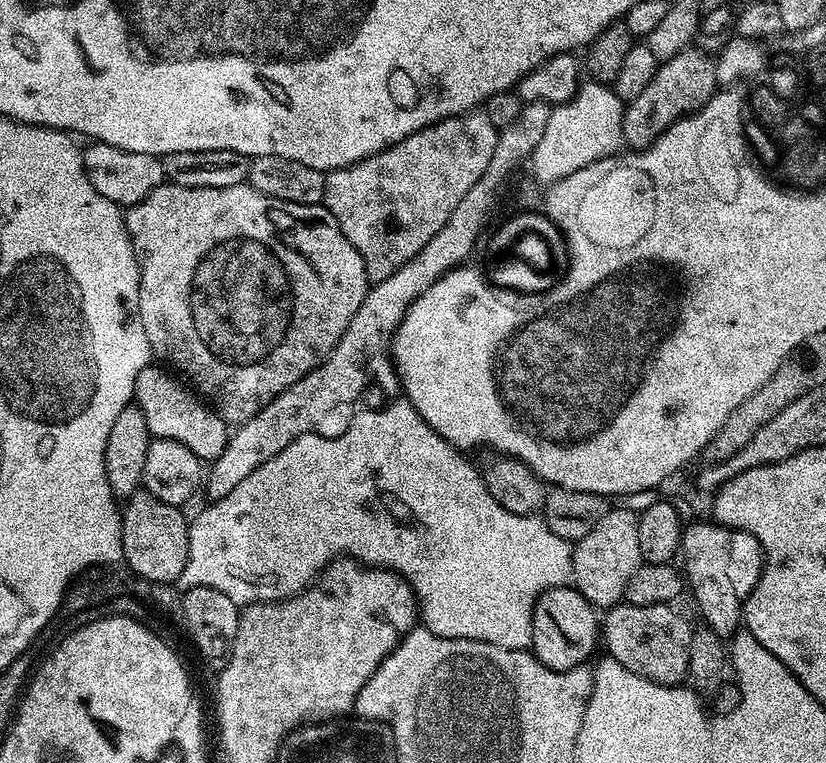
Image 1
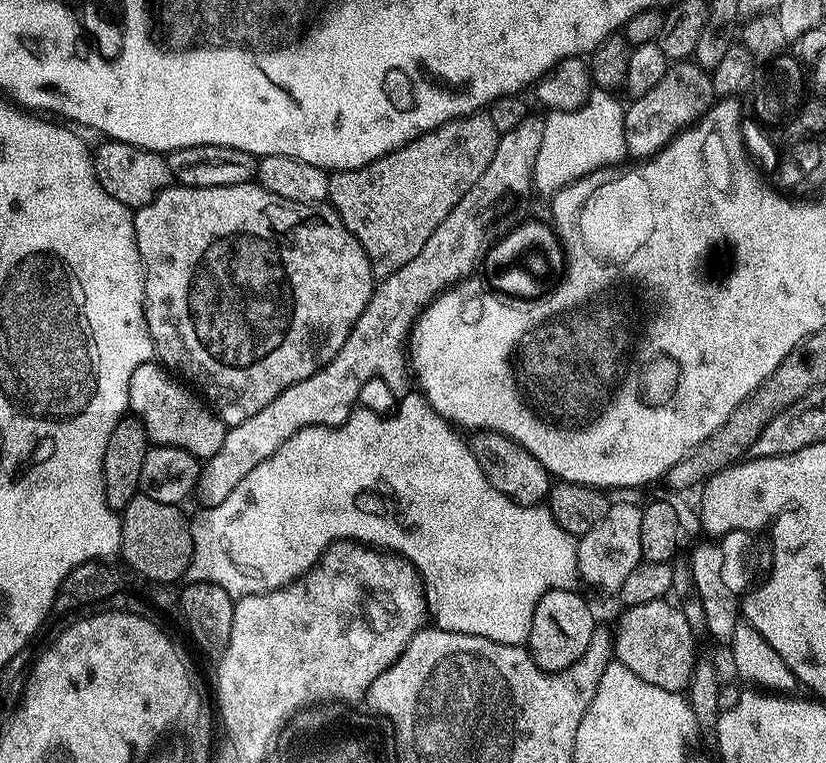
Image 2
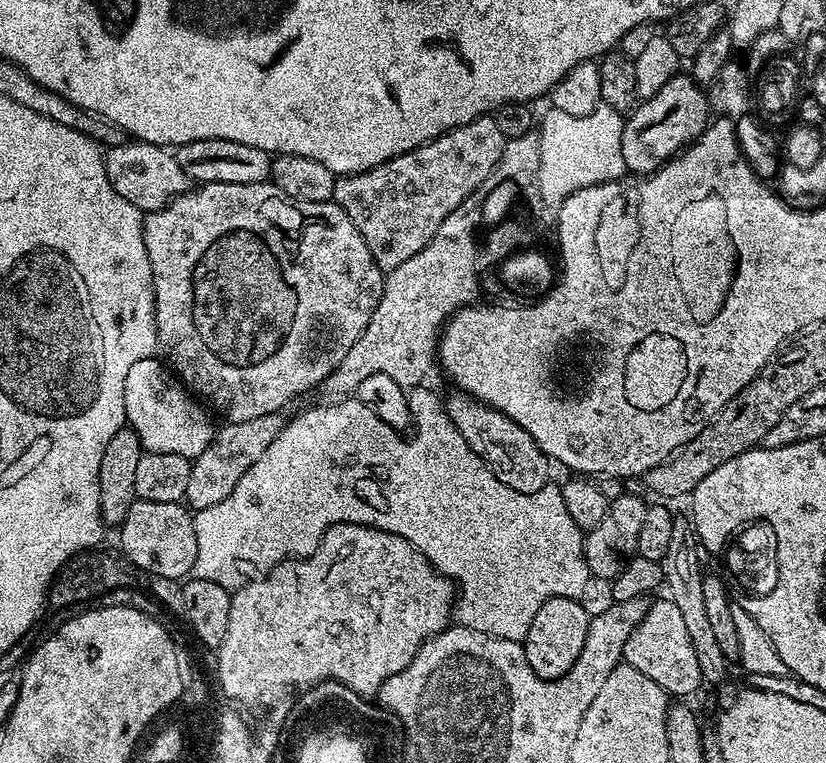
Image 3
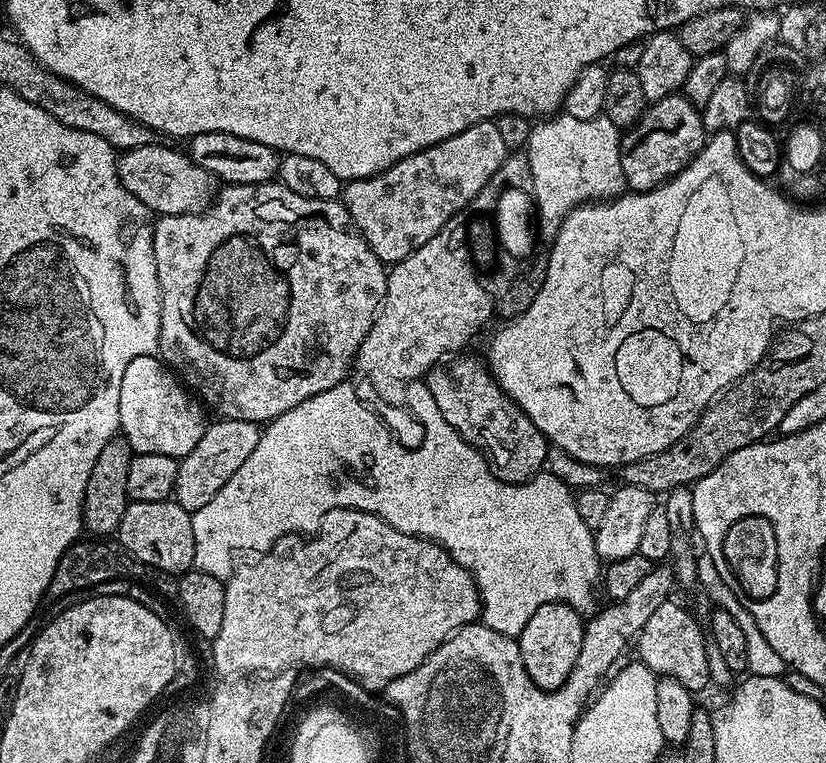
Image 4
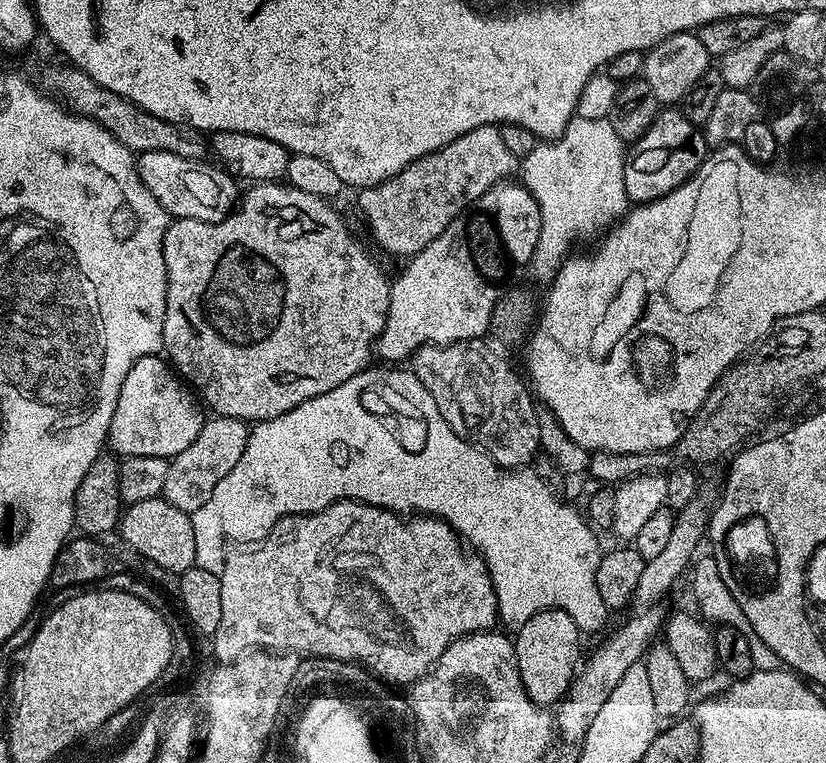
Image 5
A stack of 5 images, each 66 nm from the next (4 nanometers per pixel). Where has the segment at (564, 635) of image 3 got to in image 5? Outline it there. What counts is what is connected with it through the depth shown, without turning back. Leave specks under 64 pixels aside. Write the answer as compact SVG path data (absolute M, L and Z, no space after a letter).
M547 608L534 614L534 618L530 618L530 622L515 633L518 674L526 694L533 702L541 706L556 706L564 699L582 660L580 635L582 629L574 618L557 608Z

